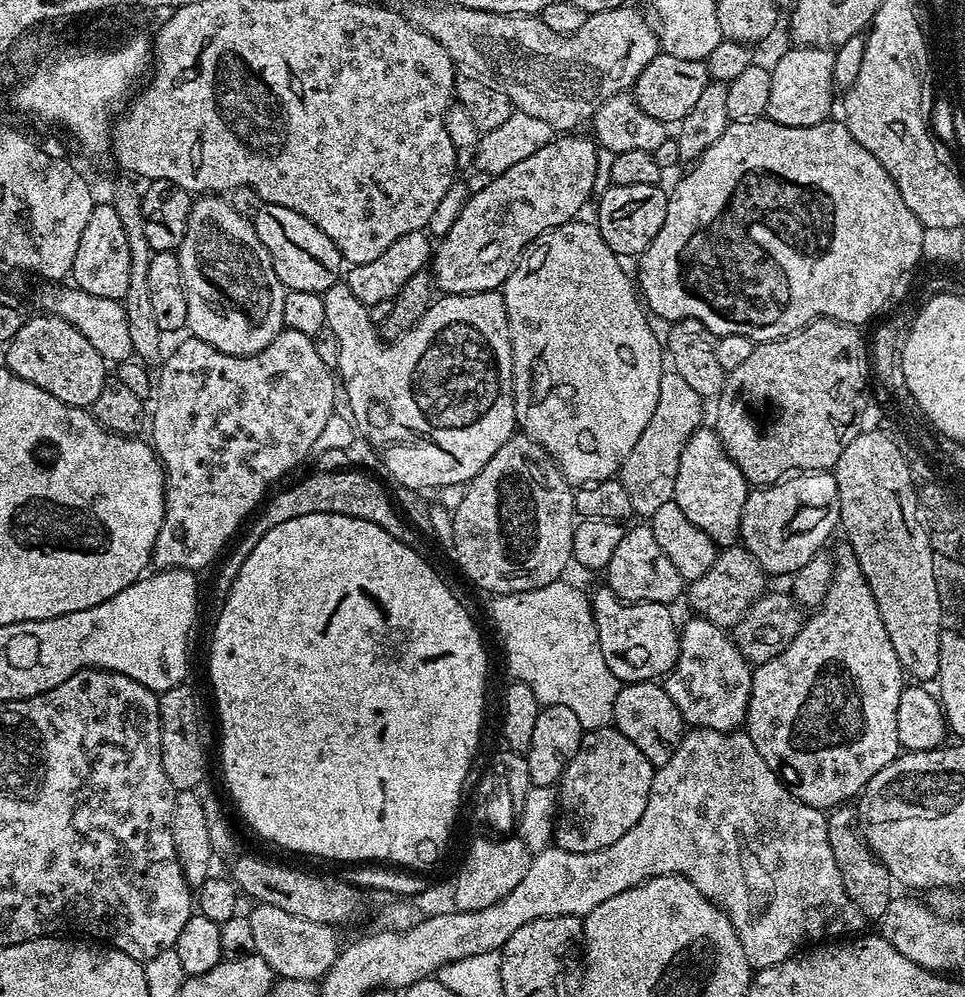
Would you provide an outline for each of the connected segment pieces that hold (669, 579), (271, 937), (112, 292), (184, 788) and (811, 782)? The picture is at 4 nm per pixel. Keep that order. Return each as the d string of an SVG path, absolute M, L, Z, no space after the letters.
M651 527L631 528L625 531L622 542L614 549L614 558L610 558L606 569L606 586L619 600L629 604L638 602L658 602L675 605L675 600L685 595L686 582L678 570L674 570L674 562L666 558L662 546L654 538Z
M257 903L255 907L253 912L247 913L247 917L252 927L256 955L266 958L266 962L277 977L319 981L330 970L330 966L334 966L342 944L341 941L336 941L337 929L333 925L306 922L306 918L298 918L294 914L289 914L287 910L278 910L278 906Z
M111 202L93 203L90 219L82 230L78 251L74 253L74 266L70 273L75 287L94 294L94 298L123 301L130 286L130 246L126 243L126 230L118 218L118 210Z
M185 682L159 693L160 733L162 734L162 770L177 792L191 792L205 783L208 752L204 749L204 728L200 725L200 700Z
M840 542L834 551L834 571L832 573L832 584L828 587L823 602L805 619L804 625L798 630L794 642L782 650L774 658L770 658L764 664L755 665L752 674L752 689L750 690L750 702L748 703L748 718L746 731L748 736L758 746L758 754L766 758L766 766L774 770L777 776L787 784L788 788L800 799L810 806L821 810L831 810L843 805L851 798L859 797L864 787L894 758L900 755L902 749L898 742L898 698L902 698L902 690L906 686L906 673L898 662L898 654L894 654L894 646L890 646L890 634L886 634L886 626L882 626L882 614L878 614L878 602L874 602L874 594L866 582L866 578L860 569L858 558L853 554L847 543Z

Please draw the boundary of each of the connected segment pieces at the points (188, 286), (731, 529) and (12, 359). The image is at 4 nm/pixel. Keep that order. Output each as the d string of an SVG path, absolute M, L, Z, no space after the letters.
M200 194L192 201L190 218L186 224L186 234L178 249L182 278L186 290L186 328L195 339L206 342L226 354L253 356L270 342L284 328L282 302L285 286L274 274L270 254L256 233L256 225L249 217L231 208L229 201L220 194Z
M701 426L686 442L682 458L678 458L678 478L672 495L678 510L682 510L682 514L686 514L686 518L690 518L690 522L718 546L732 546L740 540L742 510L749 491L747 478L724 453L718 434L711 427Z
M51 314L29 315L22 330L18 330L18 334L14 334L14 338L7 341L6 348L8 348L8 353L5 354L3 363L9 370L18 374L18 378L26 378L26 382L34 382L34 386L46 390L46 394L54 394L58 402L66 402L75 408L91 409L98 394L102 394L102 386L106 379L104 357L98 354L98 350L94 350L94 346L90 346L90 342L86 342L86 338L82 338L77 328L70 326L70 322L62 318Z

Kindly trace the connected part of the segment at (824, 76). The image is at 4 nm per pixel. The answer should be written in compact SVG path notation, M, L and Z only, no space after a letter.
M792 46L789 49L777 58L776 65L771 65L770 102L766 116L782 126L814 126L833 115L834 58L826 48Z

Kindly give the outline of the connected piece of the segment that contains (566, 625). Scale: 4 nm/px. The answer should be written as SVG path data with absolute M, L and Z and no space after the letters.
M561 578L550 586L538 586L534 590L522 590L518 594L493 595L492 620L504 647L504 660L519 683L530 686L534 698L541 706L566 706L582 723L585 731L609 727L612 724L613 704L621 681L606 666L601 647L598 646L597 626L592 614L589 595Z

